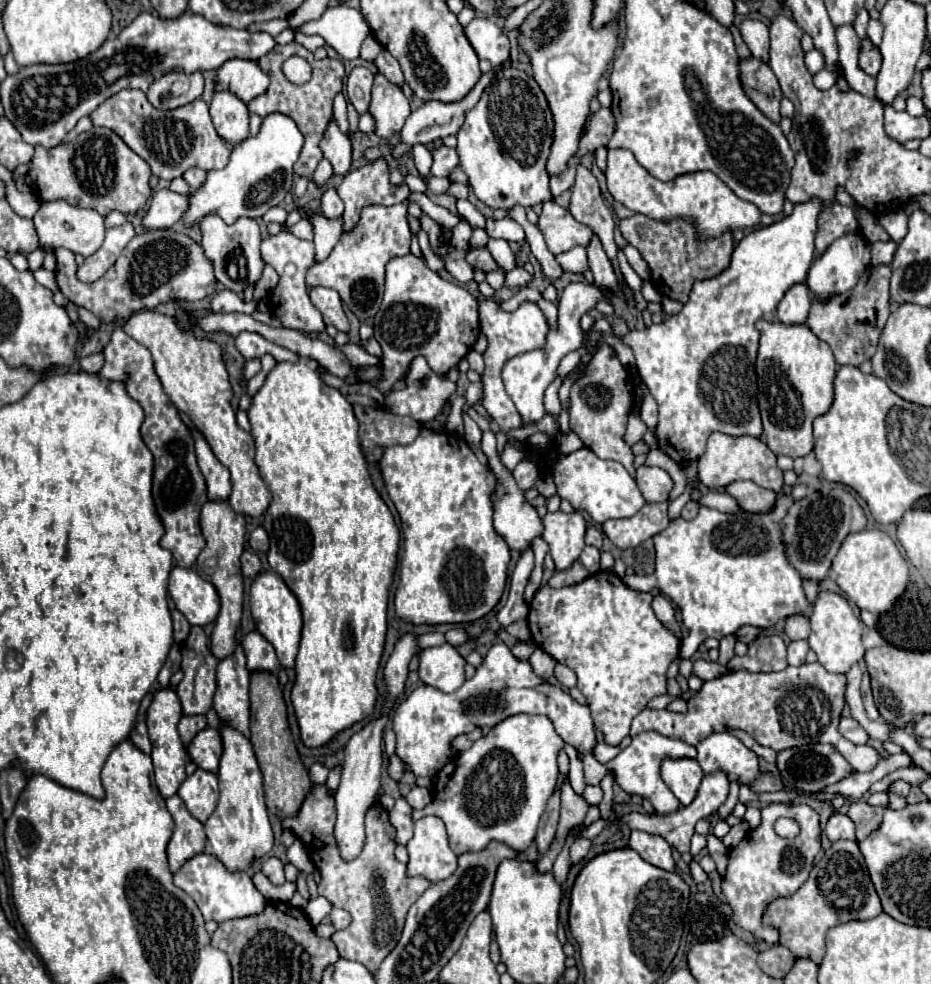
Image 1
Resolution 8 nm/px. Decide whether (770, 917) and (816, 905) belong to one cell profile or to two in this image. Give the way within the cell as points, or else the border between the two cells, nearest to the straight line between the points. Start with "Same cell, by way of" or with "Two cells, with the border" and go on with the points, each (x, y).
Same cell, by way of (793, 918)

